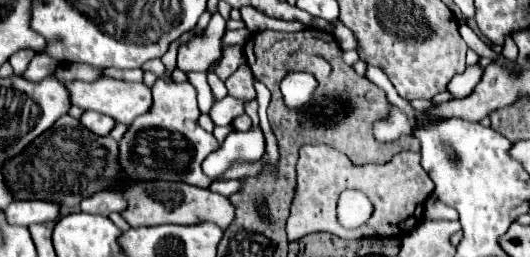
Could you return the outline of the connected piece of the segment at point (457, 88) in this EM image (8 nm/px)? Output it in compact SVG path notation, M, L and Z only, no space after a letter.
M476 64L476 66L468 66L462 74L454 76L450 80L450 84L446 86L446 90L454 96L454 98L464 98L466 94L470 94L474 90L474 86L478 84L482 76L482 68Z

